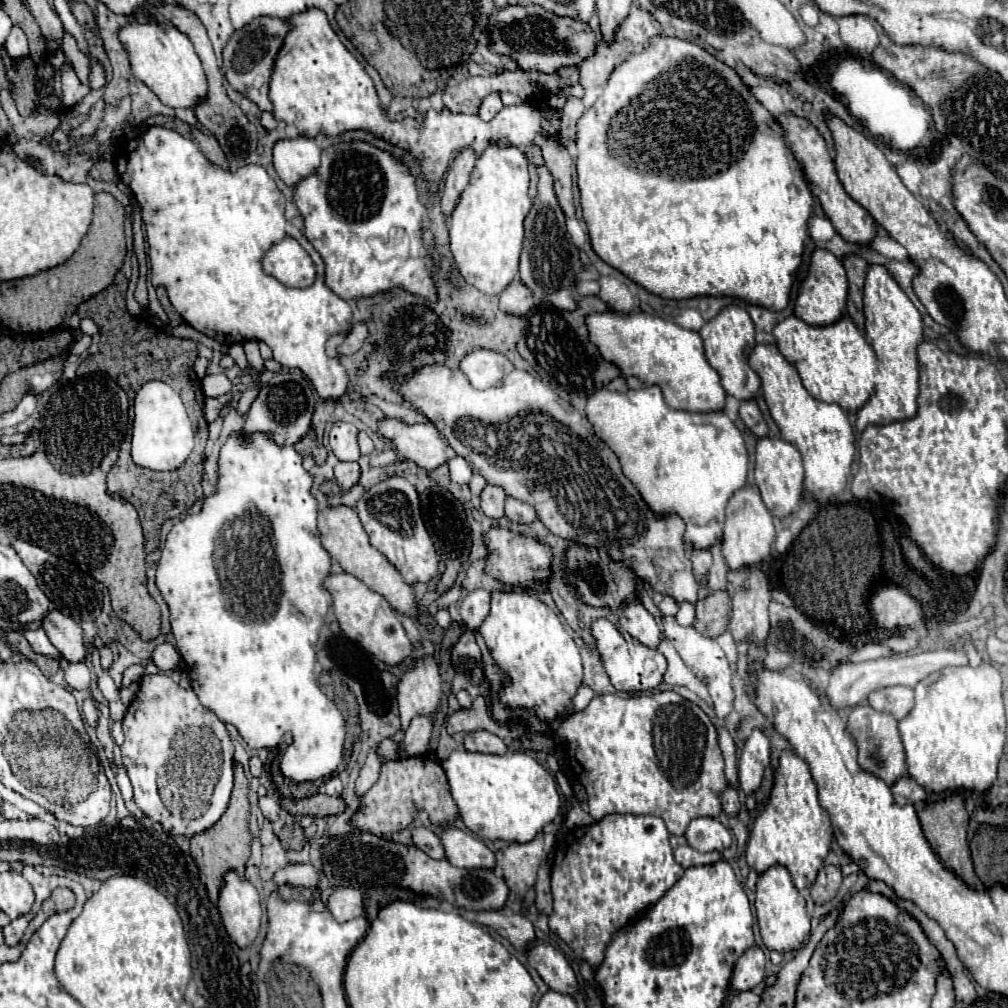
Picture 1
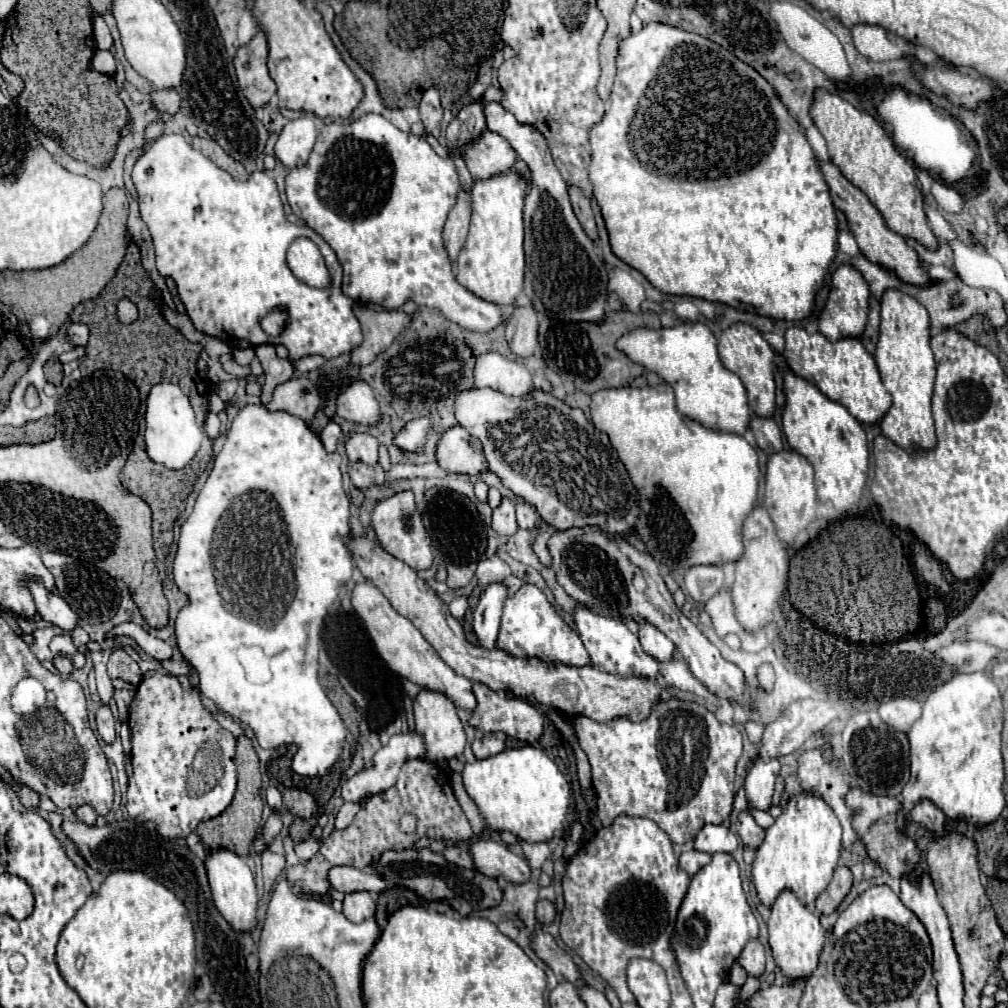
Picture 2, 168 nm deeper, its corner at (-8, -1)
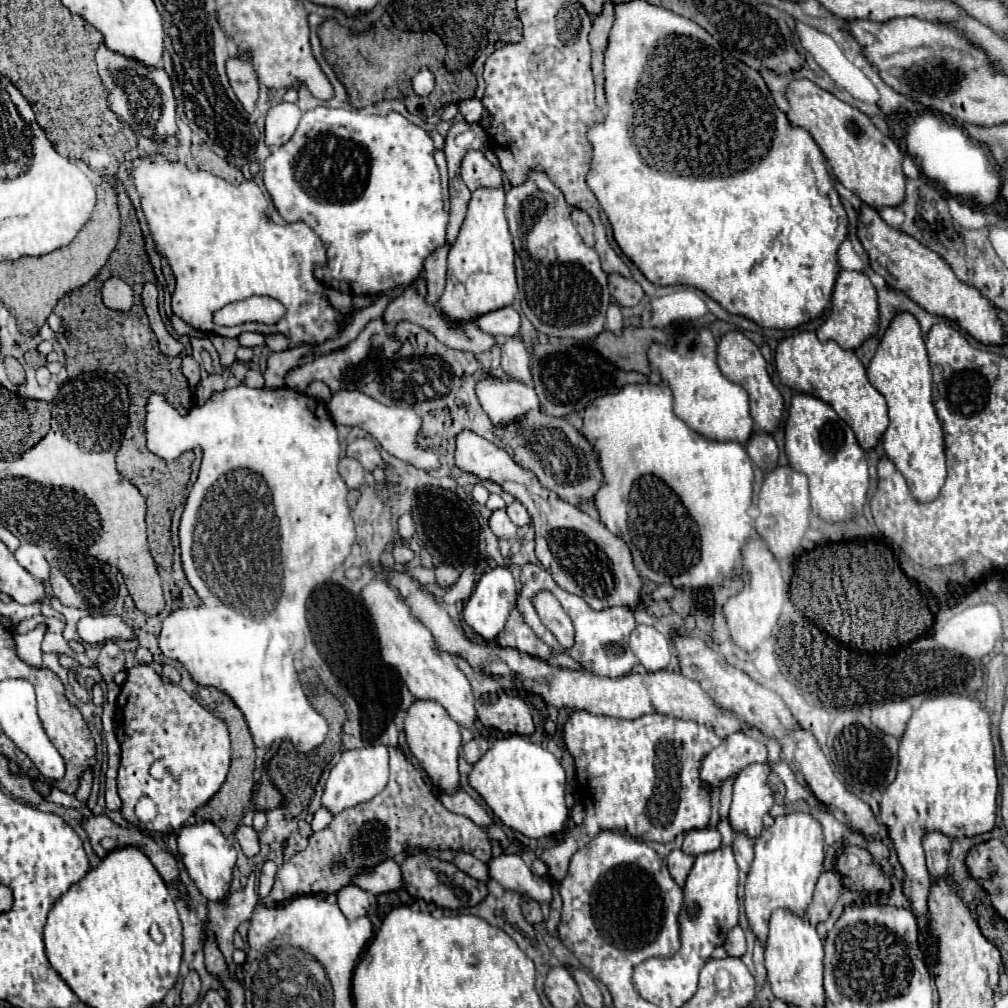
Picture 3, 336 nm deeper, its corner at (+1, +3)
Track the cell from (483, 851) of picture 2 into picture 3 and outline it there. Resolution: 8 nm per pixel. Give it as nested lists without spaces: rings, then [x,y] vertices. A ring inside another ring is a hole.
[[[501,854],[499,858],[491,858],[489,868],[491,878],[505,886],[505,890],[529,896],[539,904],[543,902],[551,904],[553,898],[551,880],[545,876],[535,876],[519,854]]]

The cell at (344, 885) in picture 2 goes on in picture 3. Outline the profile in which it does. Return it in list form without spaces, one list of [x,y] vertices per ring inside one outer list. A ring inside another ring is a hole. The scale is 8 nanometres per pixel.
[[[385,860],[379,866],[375,866],[375,870],[359,874],[353,884],[361,886],[367,892],[373,894],[383,894],[383,892],[391,892],[401,888],[401,866],[395,860]]]

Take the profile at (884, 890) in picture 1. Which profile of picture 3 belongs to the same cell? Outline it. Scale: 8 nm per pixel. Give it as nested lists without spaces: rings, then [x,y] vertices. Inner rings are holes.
[[[943,694],[937,698],[925,700],[911,716],[905,736],[899,742],[899,766],[897,778],[887,786],[881,798],[881,822],[887,824],[889,836],[895,844],[897,858],[907,874],[903,894],[911,900],[913,912],[917,916],[919,928],[929,932],[929,912],[927,912],[927,896],[931,888],[929,872],[925,870],[925,854],[923,854],[923,836],[927,832],[941,832],[949,838],[977,836],[989,832],[995,826],[995,808],[997,808],[997,774],[995,774],[995,758],[993,758],[993,742],[989,732],[989,714],[973,696],[959,694]]]

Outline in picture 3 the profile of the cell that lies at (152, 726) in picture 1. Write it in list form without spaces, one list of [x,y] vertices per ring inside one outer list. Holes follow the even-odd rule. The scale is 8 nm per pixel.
[[[137,664],[127,670],[127,680],[121,686],[121,694],[117,696],[117,718],[115,718],[115,734],[121,744],[121,766],[117,776],[117,788],[119,796],[123,800],[121,814],[131,824],[139,824],[133,808],[141,796],[149,796],[157,804],[157,816],[151,820],[145,828],[155,832],[175,832],[179,830],[187,818],[213,794],[221,788],[225,782],[225,776],[229,772],[229,756],[231,756],[231,742],[227,726],[221,718],[217,718],[213,712],[203,708],[193,696],[189,696],[183,688],[171,682],[163,682],[161,676],[151,670],[147,664]],[[161,760],[161,776],[151,776],[151,766]]]

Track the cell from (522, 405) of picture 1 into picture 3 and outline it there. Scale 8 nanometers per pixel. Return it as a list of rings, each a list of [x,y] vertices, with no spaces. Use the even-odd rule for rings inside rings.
[[[531,412],[517,424],[495,428],[495,434],[505,440],[517,464],[533,470],[545,488],[557,492],[571,504],[577,504],[579,500],[589,502],[603,484],[591,444],[565,418],[551,418],[543,412]]]

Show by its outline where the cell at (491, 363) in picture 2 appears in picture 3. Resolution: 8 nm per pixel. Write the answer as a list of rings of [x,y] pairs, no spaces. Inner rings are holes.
[[[485,378],[477,384],[477,398],[495,426],[509,426],[525,418],[527,410],[539,408],[539,398],[533,386],[525,386],[517,380]]]

